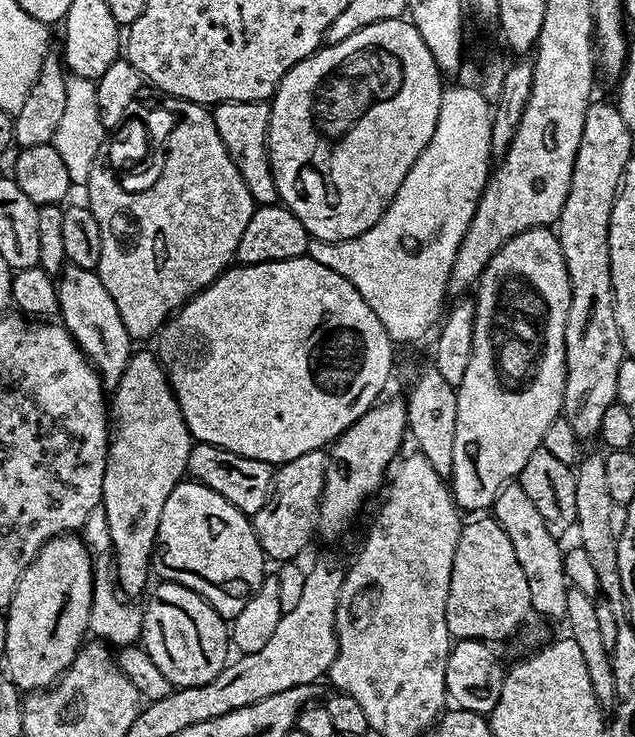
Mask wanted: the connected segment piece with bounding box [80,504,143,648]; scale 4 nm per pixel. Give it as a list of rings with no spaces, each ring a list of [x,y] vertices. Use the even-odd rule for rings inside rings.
[[[102,504],[94,506],[86,518],[84,527],[80,530],[82,539],[89,551],[98,554],[93,559],[92,567],[92,604],[89,631],[109,645],[121,648],[135,644],[143,635],[143,611],[134,607],[131,601],[122,599],[117,592],[115,584],[115,565],[113,557],[107,553],[112,546],[110,542],[110,530],[106,523],[106,510]],[[99,552],[105,552],[99,556]]]

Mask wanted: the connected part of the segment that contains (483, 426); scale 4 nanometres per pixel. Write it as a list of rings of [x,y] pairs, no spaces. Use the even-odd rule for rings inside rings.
[[[551,227],[531,228],[506,242],[490,258],[490,262],[482,270],[480,281],[474,289],[474,303],[476,317],[474,318],[474,334],[470,362],[466,366],[466,374],[462,374],[462,382],[456,388],[456,401],[458,402],[458,422],[454,434],[454,466],[450,477],[450,491],[457,508],[468,514],[480,514],[491,509],[496,496],[503,490],[504,485],[513,483],[519,477],[522,466],[541,448],[547,428],[561,415],[564,407],[564,383],[566,382],[566,314],[570,310],[570,278],[566,270],[566,258],[562,258],[560,237]]]

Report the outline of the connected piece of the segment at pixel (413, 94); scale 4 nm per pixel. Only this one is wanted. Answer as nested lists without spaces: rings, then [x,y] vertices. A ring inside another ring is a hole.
[[[408,18],[374,22],[350,34],[350,38],[342,42],[321,47],[315,54],[307,56],[286,73],[276,88],[276,95],[270,101],[272,109],[268,127],[268,161],[272,163],[274,182],[280,195],[279,203],[289,208],[300,219],[302,226],[306,226],[309,237],[318,240],[349,240],[361,236],[378,222],[378,218],[382,218],[394,194],[398,194],[398,186],[402,186],[406,174],[410,174],[418,154],[422,154],[430,138],[434,138],[434,126],[438,126],[438,110],[442,106],[442,94],[446,87],[445,81],[442,82],[440,79],[442,73],[434,62],[434,54],[430,54],[426,42],[422,42],[422,34],[418,34],[418,30]]]

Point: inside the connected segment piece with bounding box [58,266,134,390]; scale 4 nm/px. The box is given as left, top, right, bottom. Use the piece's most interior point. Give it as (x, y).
(87, 311)

